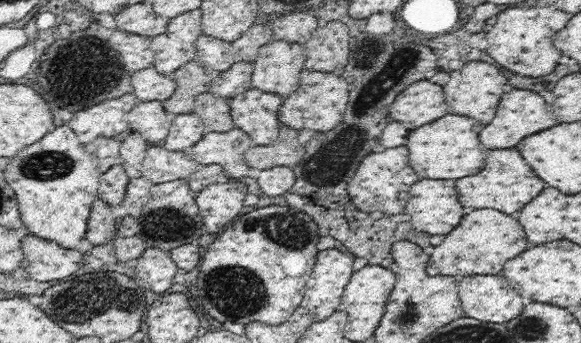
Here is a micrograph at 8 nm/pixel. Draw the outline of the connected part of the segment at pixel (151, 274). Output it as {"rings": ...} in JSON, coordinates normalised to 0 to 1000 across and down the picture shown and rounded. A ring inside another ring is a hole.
{"rings":[[[260,717],[232,761],[234,816],[253,845],[282,854],[298,831],[294,819],[308,778],[293,735]]]}

